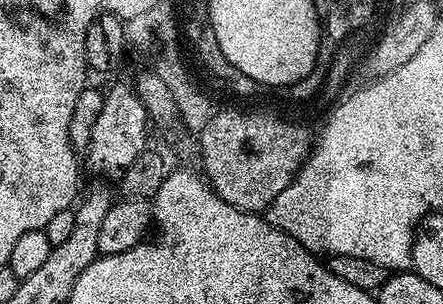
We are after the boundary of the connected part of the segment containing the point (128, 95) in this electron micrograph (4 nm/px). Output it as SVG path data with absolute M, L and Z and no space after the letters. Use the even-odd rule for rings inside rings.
M131 85L112 86L104 94L102 112L94 124L94 132L90 132L90 144L86 151L86 166L96 174L112 174L122 172L149 145L148 126L150 119L146 108L142 104L139 94ZM116 170L116 171L115 171Z

